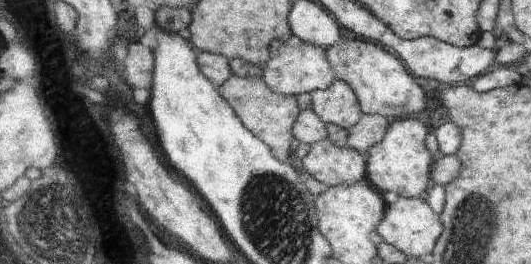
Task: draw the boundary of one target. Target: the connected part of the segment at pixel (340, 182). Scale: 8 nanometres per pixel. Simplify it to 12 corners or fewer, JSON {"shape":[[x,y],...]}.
{"shape":[[311,145],[303,167],[328,188],[358,184],[369,153]]}

